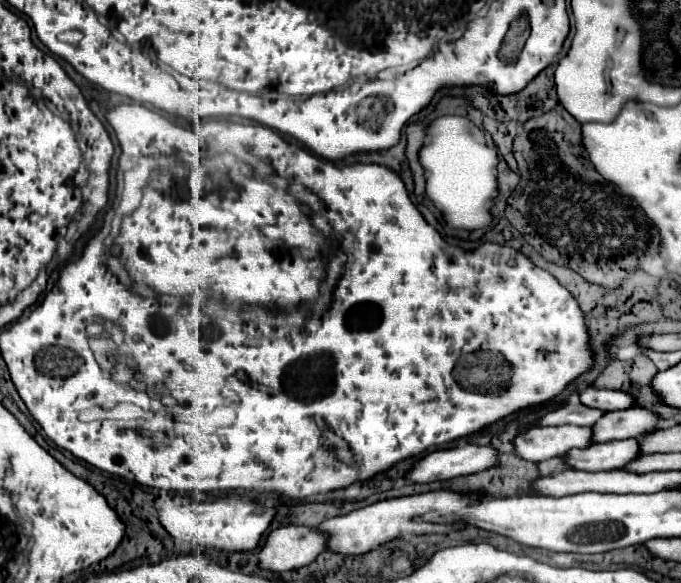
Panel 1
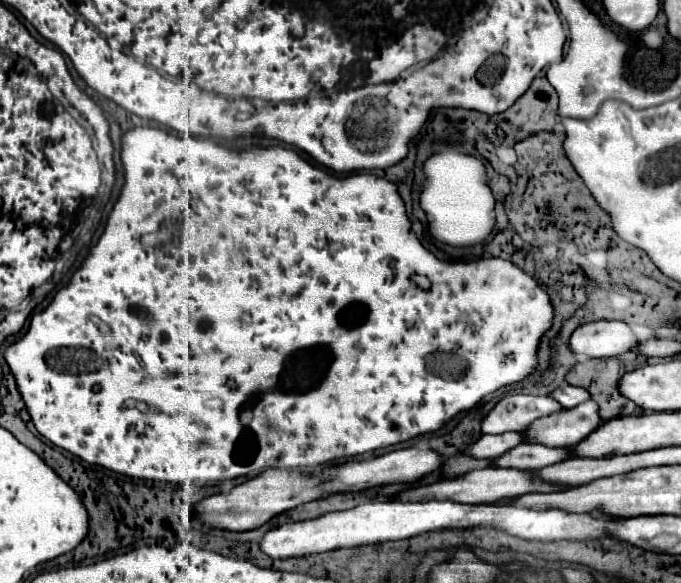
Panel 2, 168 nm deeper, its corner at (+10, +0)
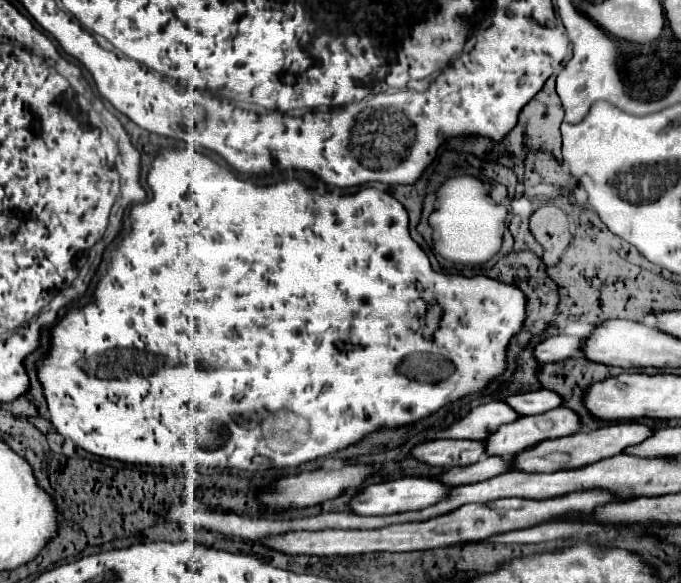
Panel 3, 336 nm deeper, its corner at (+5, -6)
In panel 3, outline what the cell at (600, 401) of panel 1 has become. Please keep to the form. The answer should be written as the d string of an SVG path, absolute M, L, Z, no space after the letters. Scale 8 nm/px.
M549 389L529 391L529 393L521 393L521 395L509 395L503 401L509 403L517 413L523 413L523 415L537 415L537 413L545 413L545 411L551 411L551 409L563 405L561 395L557 395Z

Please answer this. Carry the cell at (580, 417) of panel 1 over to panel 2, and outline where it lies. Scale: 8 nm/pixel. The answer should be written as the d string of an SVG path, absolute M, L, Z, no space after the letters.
M506 395L482 421L482 433L524 431L536 419L556 413L562 407L550 397L536 395Z

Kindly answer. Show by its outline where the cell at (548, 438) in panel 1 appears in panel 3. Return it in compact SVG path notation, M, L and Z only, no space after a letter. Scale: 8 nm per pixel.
M433 439L427 443L419 443L411 451L411 455L435 467L465 467L477 463L485 451L487 451L485 441Z

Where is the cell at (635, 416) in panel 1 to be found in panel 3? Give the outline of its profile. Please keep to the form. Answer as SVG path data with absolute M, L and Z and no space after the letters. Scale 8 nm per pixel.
M557 407L557 409L551 409L547 413L541 413L541 415L529 415L529 417L521 417L517 419L515 423L509 423L509 425L503 425L497 433L493 433L493 437L487 439L487 445L489 445L489 453L487 455L501 455L501 457L513 457L533 445L539 445L541 441L545 439L559 439L559 437L567 437L567 435L575 435L581 431L581 419L575 411L567 409L567 407Z

